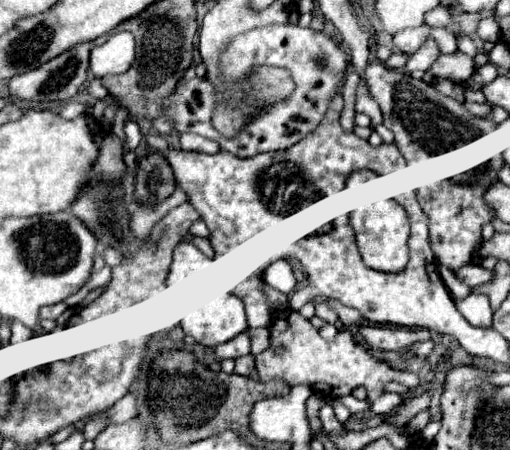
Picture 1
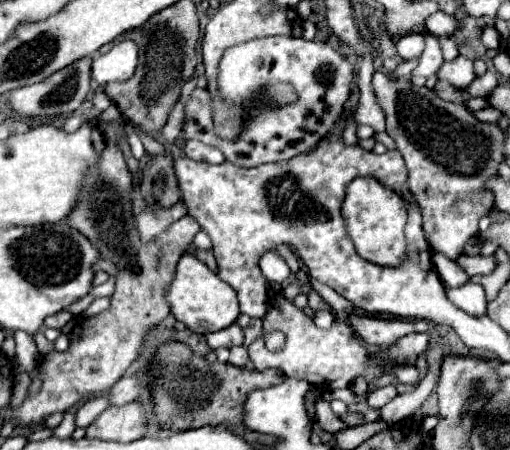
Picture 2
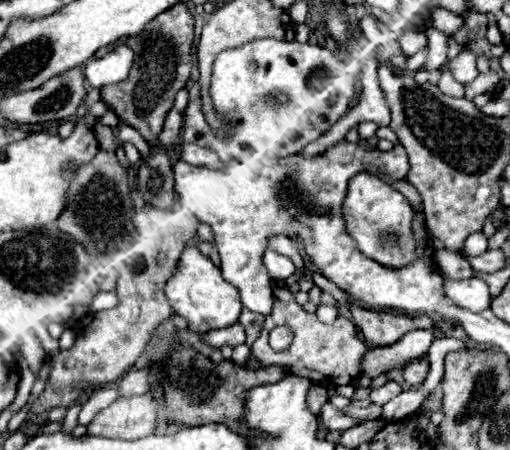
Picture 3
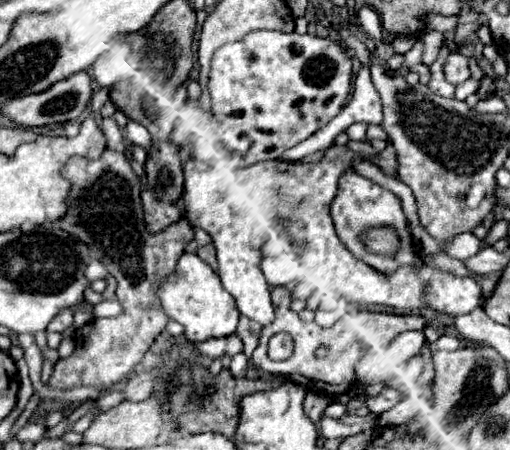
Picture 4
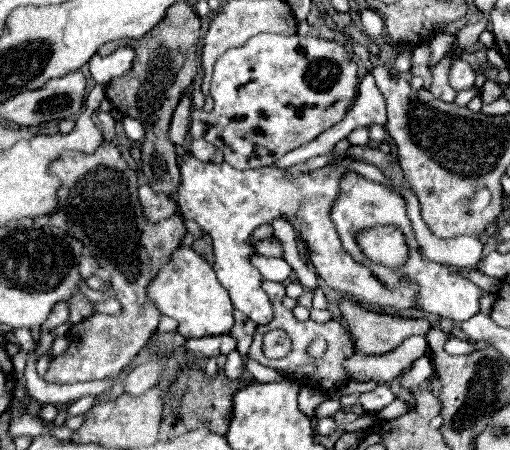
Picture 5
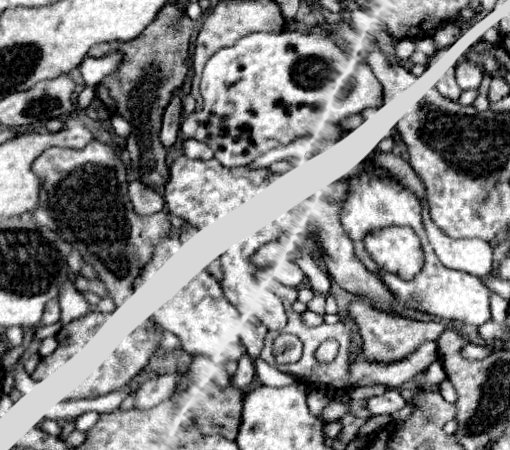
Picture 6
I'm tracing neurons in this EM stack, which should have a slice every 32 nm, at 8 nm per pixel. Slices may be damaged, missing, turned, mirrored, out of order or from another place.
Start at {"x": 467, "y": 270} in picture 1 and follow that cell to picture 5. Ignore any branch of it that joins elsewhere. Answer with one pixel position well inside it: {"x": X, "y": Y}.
{"x": 497, "y": 265}

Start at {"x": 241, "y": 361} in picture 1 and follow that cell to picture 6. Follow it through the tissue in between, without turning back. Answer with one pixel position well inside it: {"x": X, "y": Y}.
{"x": 246, "y": 373}

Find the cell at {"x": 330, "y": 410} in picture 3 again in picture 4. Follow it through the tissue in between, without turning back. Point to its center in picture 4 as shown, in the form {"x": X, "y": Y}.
{"x": 331, "y": 429}

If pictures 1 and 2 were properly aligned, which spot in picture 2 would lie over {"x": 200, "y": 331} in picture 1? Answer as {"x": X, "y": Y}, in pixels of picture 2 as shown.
{"x": 194, "y": 316}

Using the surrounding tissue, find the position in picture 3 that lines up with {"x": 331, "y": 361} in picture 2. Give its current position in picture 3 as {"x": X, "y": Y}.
{"x": 336, "y": 357}

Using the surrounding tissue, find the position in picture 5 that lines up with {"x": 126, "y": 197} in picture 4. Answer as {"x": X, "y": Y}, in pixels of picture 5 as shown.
{"x": 122, "y": 193}

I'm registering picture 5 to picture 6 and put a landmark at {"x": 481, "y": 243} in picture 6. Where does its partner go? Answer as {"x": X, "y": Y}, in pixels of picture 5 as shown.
{"x": 470, "y": 240}

